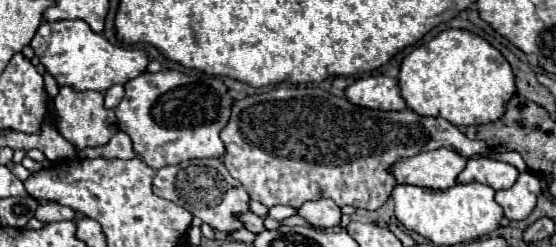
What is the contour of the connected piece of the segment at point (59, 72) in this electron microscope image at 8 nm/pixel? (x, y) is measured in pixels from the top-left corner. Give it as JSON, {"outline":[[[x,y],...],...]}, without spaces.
{"outline":[[[82,19],[74,21],[44,21],[30,47],[34,49],[40,63],[46,67],[46,71],[58,81],[58,85],[70,85],[76,91],[106,91],[108,87],[138,77],[148,67],[148,55],[144,49],[138,47],[126,47],[126,45],[112,45],[104,35],[94,33],[90,25]]]}

